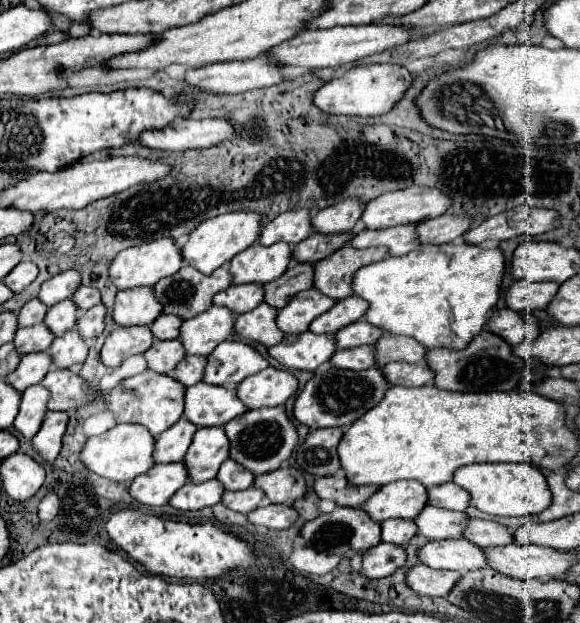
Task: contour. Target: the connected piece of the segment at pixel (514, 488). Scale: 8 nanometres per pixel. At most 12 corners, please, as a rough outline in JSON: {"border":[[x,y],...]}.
{"border":[[528,462],[462,466],[454,484],[490,516],[530,516],[552,502]]}

